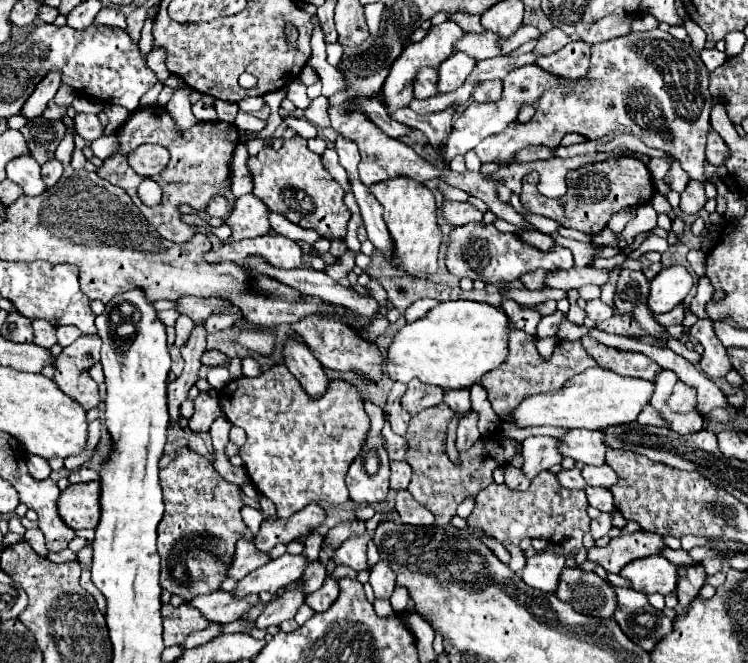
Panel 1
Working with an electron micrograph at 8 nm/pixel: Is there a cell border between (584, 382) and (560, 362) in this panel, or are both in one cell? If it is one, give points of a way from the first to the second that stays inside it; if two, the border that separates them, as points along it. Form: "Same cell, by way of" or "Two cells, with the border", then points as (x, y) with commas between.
Two cells, with the border (512, 423), (511, 411), (517, 405), (520, 405), (524, 398), (534, 394), (559, 390), (571, 377), (588, 368), (597, 367)

